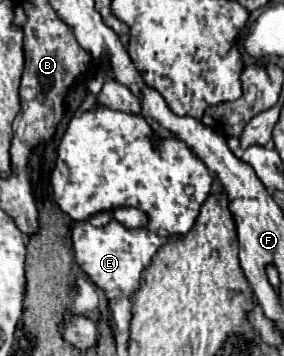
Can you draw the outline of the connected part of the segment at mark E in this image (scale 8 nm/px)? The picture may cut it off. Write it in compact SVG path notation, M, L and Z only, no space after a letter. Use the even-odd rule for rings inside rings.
M110 220L104 228L94 228L90 222L78 222L72 232L72 242L78 266L98 288L104 292L120 290L124 296L132 298L136 288L140 288L142 272L148 268L152 256L166 244L166 238L148 228L128 230L116 220Z

